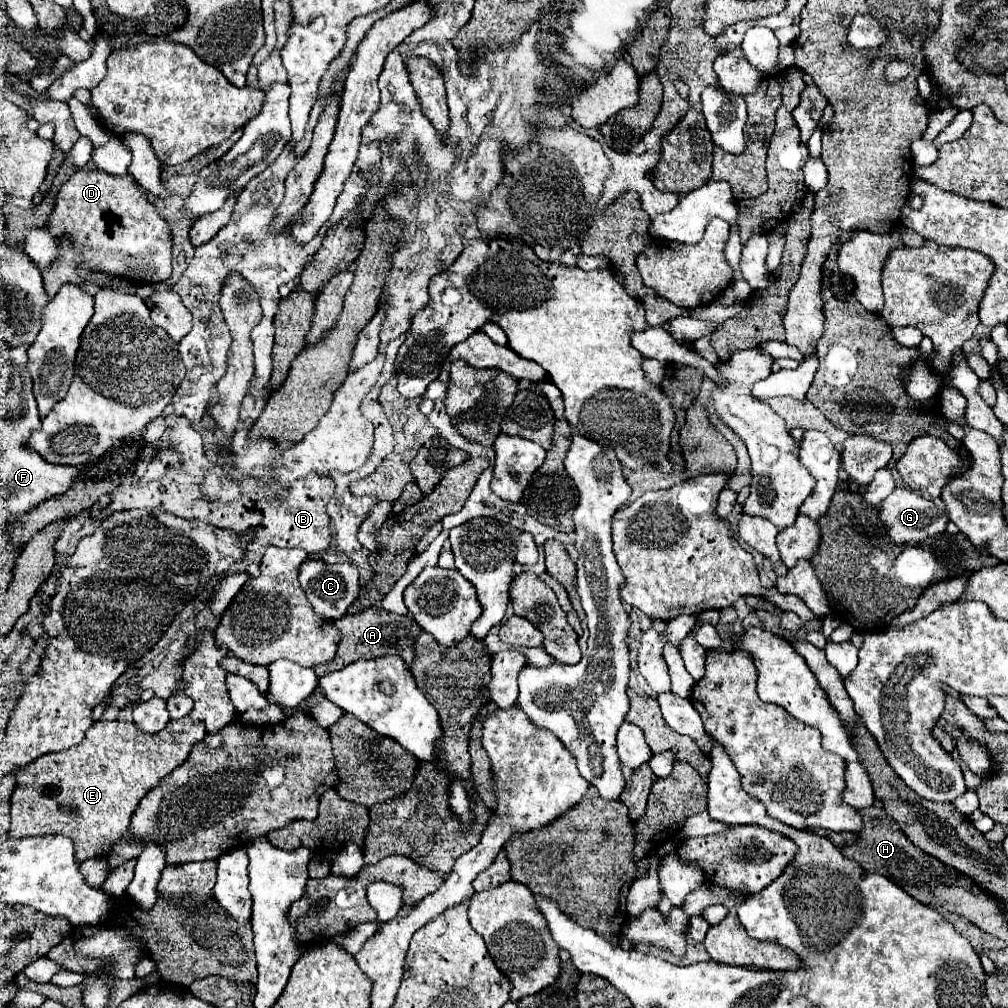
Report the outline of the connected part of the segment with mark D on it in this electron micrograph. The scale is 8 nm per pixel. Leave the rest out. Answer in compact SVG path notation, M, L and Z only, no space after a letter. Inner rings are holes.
M78 170L60 188L48 230L52 236L68 236L82 250L78 272L104 270L140 282L162 282L170 278L172 234L130 174L110 176L104 172Z

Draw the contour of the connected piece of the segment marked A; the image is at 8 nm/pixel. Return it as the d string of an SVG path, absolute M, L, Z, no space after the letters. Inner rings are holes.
M368 608L360 614L346 614L344 618L336 620L336 628L342 632L342 640L338 644L338 654L332 662L326 662L324 666L316 666L314 672L318 676L324 676L334 670L342 670L344 666L356 662L356 660L368 660L368 658L378 658L386 654L398 654L406 664L412 664L414 660L414 648L408 646L408 640L414 642L418 634L422 632L420 626L410 618L410 616L398 616L392 612L386 612L382 608Z

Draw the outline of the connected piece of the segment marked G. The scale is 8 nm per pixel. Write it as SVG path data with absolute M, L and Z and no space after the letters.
M896 488L880 506L880 520L886 526L886 532L894 544L908 544L908 542L920 542L932 534L944 532L946 524L950 522L948 514L938 508L934 500L928 500L914 490Z

